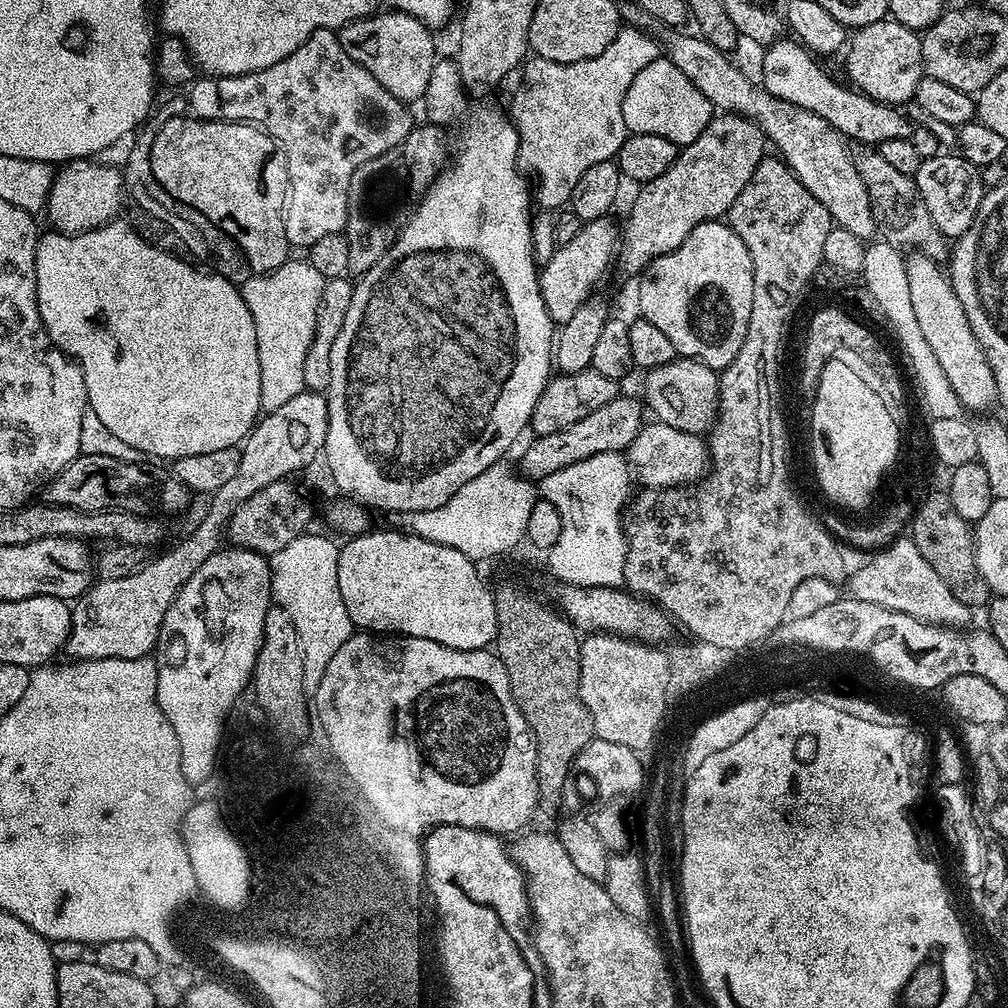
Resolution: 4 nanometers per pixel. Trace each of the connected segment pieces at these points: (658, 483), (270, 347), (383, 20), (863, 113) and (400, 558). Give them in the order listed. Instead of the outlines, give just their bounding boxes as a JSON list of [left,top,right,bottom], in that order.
[[626,422,709,488],[239,258,324,413],[338,10,438,102],[761,38,914,146],[342,530,496,650]]

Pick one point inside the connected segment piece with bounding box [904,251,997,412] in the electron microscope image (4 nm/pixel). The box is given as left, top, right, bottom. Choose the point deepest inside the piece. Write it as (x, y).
(939, 314)

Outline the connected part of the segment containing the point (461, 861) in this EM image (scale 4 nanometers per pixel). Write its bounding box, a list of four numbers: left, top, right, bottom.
[428,824,530,914]

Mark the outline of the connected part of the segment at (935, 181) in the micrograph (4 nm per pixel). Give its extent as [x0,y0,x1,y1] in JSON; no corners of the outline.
[914,154,986,238]

